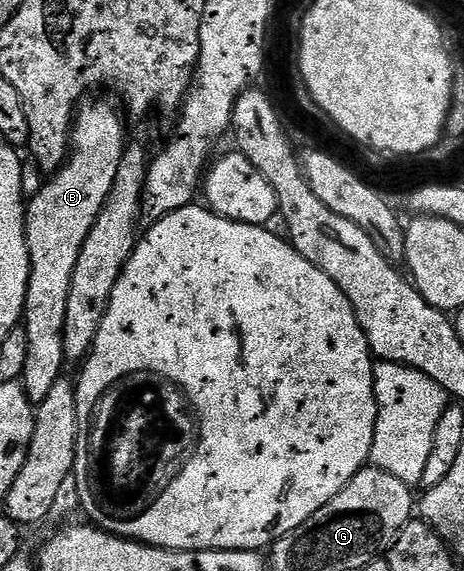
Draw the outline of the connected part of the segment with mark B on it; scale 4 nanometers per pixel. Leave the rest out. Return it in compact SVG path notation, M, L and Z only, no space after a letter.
M94 100L91 104L83 103L74 117L72 151L67 155L65 164L43 183L41 190L36 195L29 197L26 205L26 241L28 242L28 250L30 251L30 281L28 282L28 290L26 291L24 327L28 334L28 362L24 362L24 374L20 383L26 389L30 403L35 406L40 402L44 402L44 398L48 398L48 393L52 391L52 386L56 386L56 382L63 375L62 368L64 369L64 365L66 364L66 355L64 354L64 310L68 310L68 290L72 290L72 270L76 270L76 258L80 258L80 250L84 246L84 238L88 238L92 226L96 226L96 218L108 198L108 190L112 190L112 182L116 182L116 170L120 170L120 158L124 154L127 143L126 128L122 125L122 116L118 113L116 105L109 104L106 100Z

